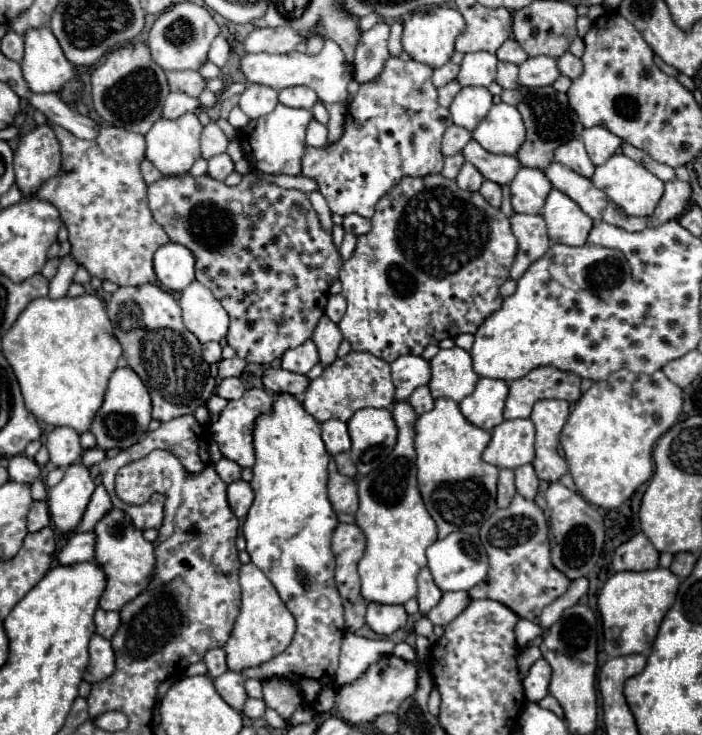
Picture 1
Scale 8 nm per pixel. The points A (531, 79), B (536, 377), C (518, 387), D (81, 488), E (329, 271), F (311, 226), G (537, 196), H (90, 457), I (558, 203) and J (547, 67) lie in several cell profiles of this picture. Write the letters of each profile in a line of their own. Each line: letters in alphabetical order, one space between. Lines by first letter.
A J
B C
D
E F
G
H
I

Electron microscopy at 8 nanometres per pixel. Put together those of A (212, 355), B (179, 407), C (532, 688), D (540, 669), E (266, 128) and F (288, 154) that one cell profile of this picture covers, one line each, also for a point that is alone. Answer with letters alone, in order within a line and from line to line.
A
B
C D
E F

